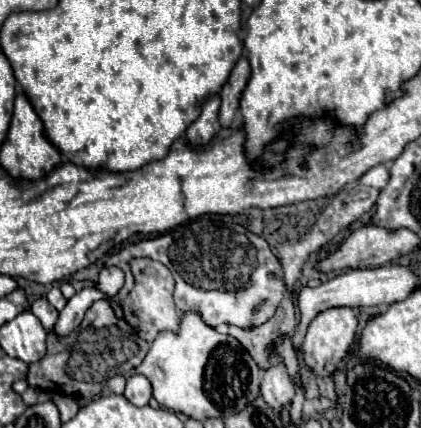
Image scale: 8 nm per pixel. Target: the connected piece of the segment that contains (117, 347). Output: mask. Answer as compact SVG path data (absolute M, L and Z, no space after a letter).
M107 300L95 302L77 332L69 334L65 340L57 340L53 332L47 336L47 354L37 364L29 366L27 382L29 386L39 386L41 390L51 392L51 382L55 380L55 386L63 394L75 394L75 396L93 396L97 394L103 384L107 382L105 376L111 378L113 368L117 368L119 374L123 374L129 368L135 368L147 354L149 344L143 342L131 326L123 318L117 318L111 304Z

